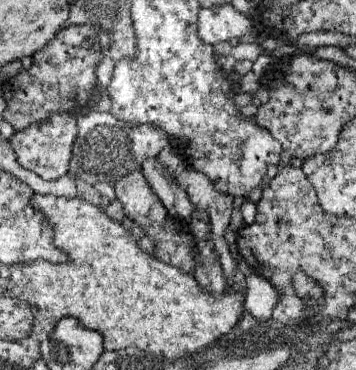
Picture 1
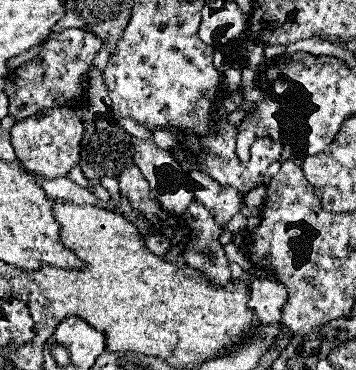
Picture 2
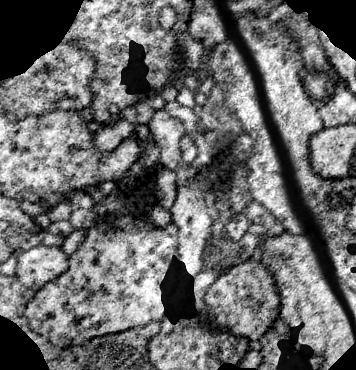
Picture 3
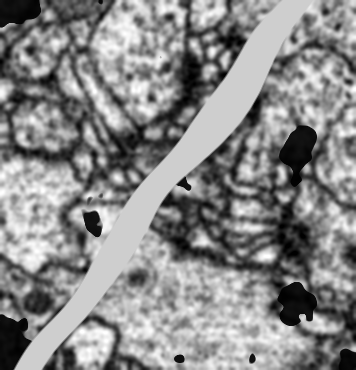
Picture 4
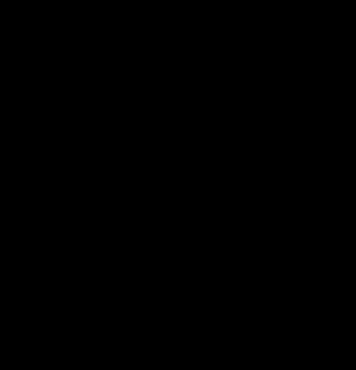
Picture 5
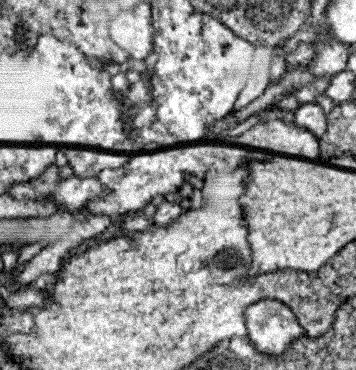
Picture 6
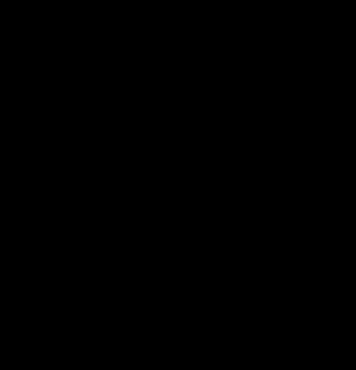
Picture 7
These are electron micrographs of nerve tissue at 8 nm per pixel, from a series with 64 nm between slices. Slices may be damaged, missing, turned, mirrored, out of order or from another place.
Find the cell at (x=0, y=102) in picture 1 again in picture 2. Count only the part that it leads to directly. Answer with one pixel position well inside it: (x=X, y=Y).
(x=0, y=103)

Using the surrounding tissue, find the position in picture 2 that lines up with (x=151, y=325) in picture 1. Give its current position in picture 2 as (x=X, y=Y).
(x=151, y=325)

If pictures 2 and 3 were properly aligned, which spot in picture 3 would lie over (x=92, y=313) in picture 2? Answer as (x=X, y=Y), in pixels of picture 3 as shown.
(x=305, y=164)

